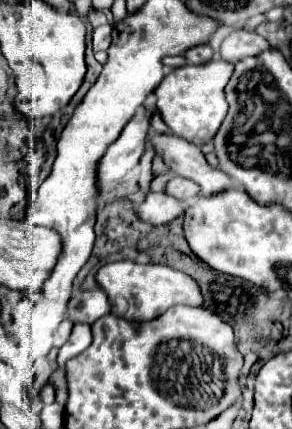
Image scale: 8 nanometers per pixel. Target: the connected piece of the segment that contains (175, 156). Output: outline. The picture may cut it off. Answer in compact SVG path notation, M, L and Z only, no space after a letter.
M148 132L148 142L152 144L154 152L162 156L164 164L174 174L196 182L204 196L210 196L210 194L222 192L224 188L234 186L228 174L208 166L204 154L196 144L188 144L186 140L174 134L158 134L158 132Z

